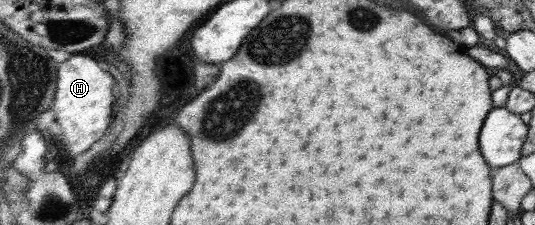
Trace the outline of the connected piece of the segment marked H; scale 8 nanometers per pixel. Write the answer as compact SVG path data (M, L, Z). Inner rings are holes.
M83 53L73 54L57 67L57 86L51 110L62 127L64 149L70 157L87 151L109 129L114 121L113 77L97 65L97 61Z

